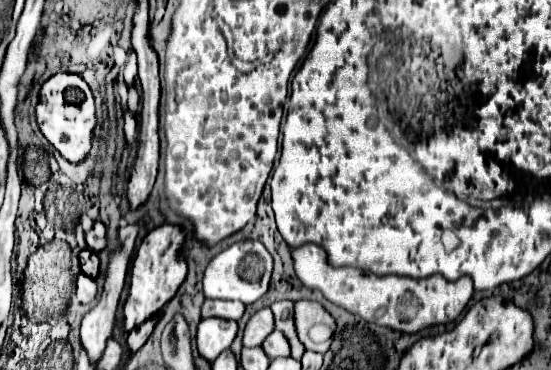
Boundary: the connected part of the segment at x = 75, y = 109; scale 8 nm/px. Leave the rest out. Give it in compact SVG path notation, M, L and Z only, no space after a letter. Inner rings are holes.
M56 73L54 77L50 77L42 89L40 89L40 101L36 107L36 119L40 125L40 131L44 133L44 137L60 151L60 155L70 161L70 163L82 163L90 151L92 151L92 137L94 137L94 129L98 125L96 119L96 107L94 107L94 95L92 89L88 87L88 83L74 73ZM68 87L78 87L80 91L84 91L84 101L82 103L68 103L64 99L64 93Z

